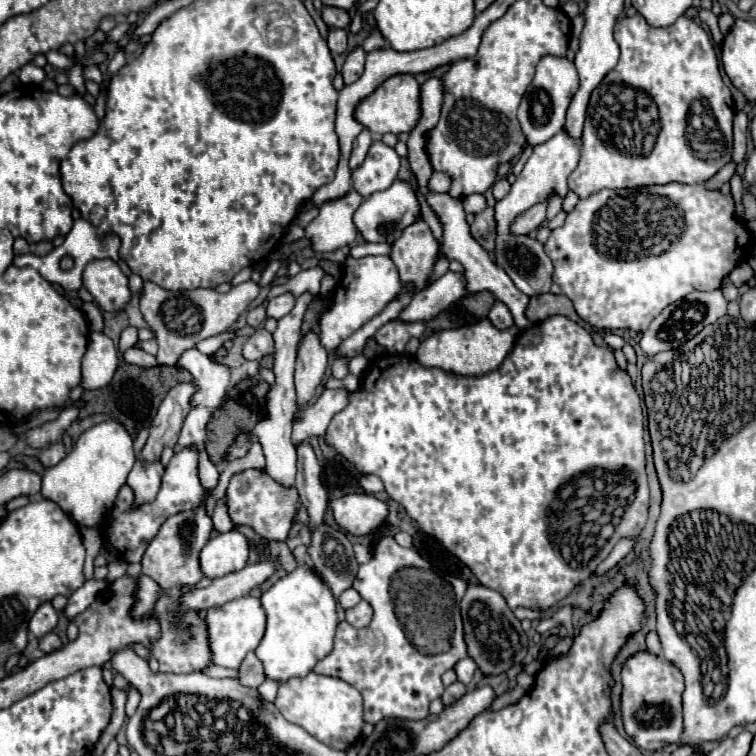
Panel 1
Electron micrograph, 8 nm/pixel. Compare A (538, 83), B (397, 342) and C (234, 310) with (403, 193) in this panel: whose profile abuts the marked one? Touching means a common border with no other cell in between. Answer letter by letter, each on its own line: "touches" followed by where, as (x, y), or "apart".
A: apart
B: apart
C: apart

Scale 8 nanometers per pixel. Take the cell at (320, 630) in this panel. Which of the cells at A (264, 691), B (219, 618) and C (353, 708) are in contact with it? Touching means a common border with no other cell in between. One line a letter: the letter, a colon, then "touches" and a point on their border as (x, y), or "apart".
A: touches (274, 680)
B: touches (265, 623)
C: touches (297, 677)

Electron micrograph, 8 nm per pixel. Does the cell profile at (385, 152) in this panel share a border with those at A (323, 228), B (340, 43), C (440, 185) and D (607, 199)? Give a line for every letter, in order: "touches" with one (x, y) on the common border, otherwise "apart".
A: touches (357, 193)
B: apart
C: apart
D: apart

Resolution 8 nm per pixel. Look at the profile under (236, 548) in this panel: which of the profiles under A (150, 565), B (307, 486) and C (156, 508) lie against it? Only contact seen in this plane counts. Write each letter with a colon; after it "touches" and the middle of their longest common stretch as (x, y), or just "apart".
A: touches (199, 555)
B: apart
C: apart

